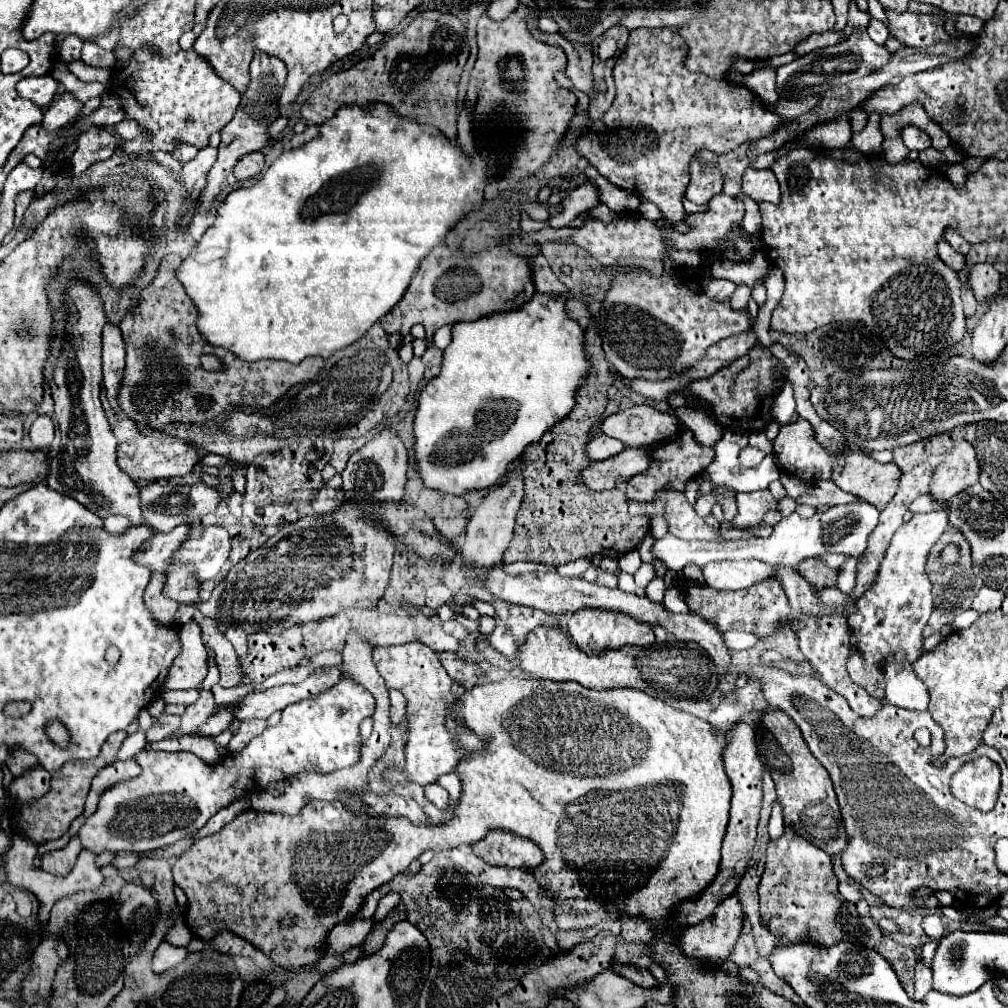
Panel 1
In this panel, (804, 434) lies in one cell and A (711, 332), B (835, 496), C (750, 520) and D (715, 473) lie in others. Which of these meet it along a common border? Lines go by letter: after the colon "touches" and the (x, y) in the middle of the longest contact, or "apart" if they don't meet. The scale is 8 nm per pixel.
A: apart
B: touches (838, 486)
C: apart
D: touches (777, 463)

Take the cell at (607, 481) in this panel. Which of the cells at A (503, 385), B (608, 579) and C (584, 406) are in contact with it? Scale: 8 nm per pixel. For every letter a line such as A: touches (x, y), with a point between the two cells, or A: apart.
A: apart
B: apart
C: touches (589, 487)

